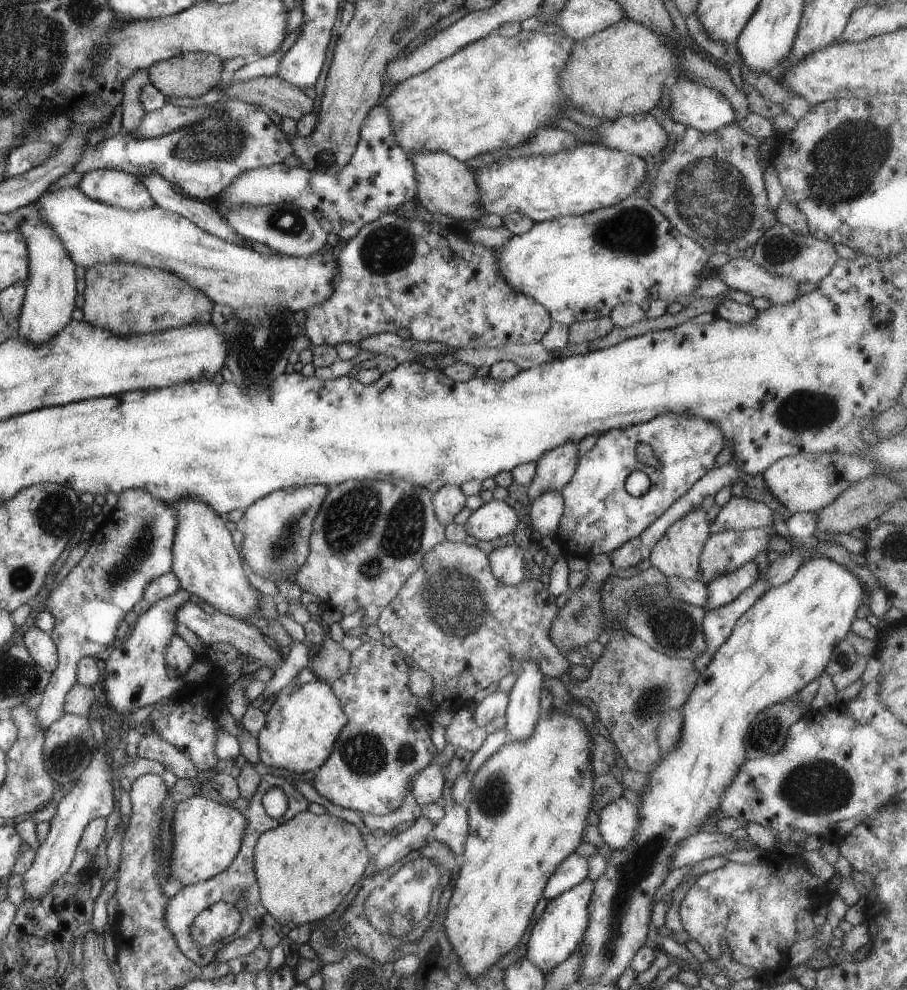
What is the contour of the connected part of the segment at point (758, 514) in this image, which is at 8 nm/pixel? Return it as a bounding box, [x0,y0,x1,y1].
[708,497,773,534]

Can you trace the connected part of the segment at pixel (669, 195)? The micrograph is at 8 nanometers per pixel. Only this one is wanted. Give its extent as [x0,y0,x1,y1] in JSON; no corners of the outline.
[646,120,776,259]

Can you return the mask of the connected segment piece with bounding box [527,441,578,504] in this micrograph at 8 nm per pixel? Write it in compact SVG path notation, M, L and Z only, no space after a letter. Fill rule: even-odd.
M567 441L546 452L535 463L535 472L527 484L527 497L529 503L543 492L560 492L561 488L569 482L575 466L577 466L578 442Z

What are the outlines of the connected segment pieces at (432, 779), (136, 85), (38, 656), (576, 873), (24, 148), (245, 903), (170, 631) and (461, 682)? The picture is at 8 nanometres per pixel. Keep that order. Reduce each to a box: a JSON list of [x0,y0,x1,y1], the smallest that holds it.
[[411,744,454,806],[120,69,149,134],[24,626,58,673],[541,853,589,901],[5,142,55,178],[164,773,308,967],[104,588,189,714],[376,541,570,713]]

